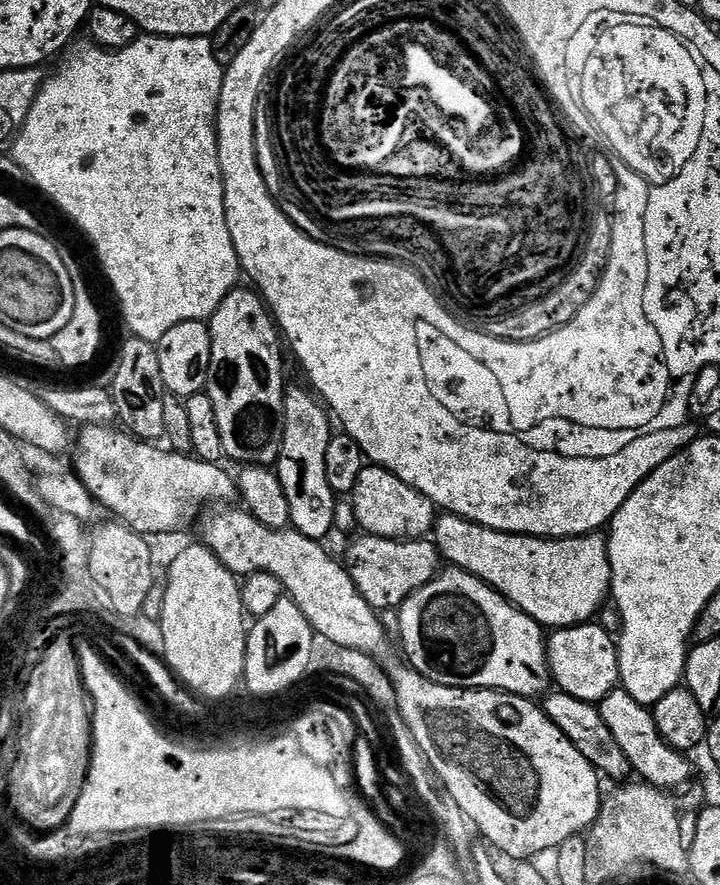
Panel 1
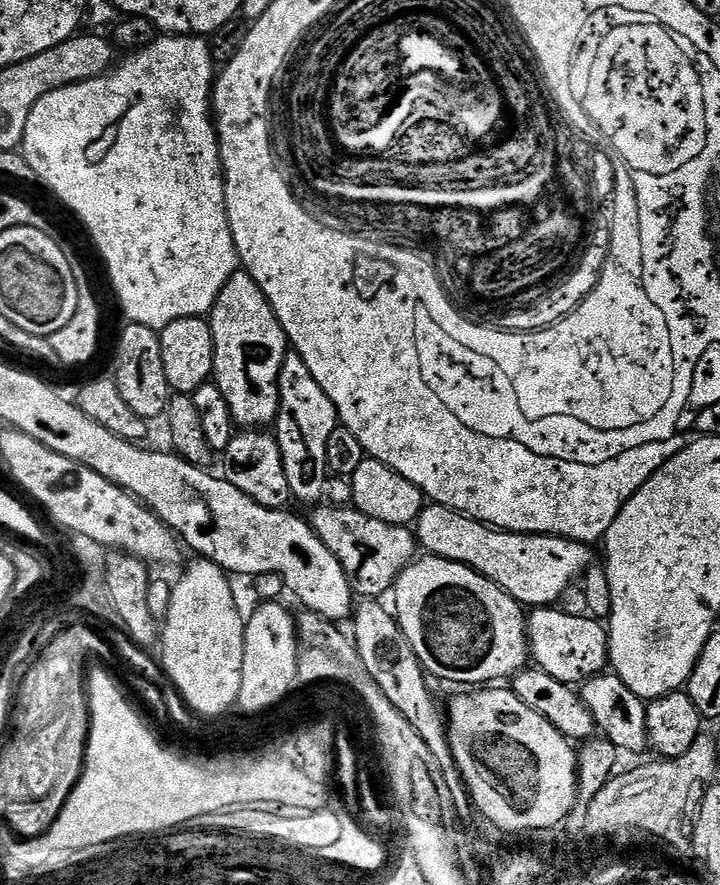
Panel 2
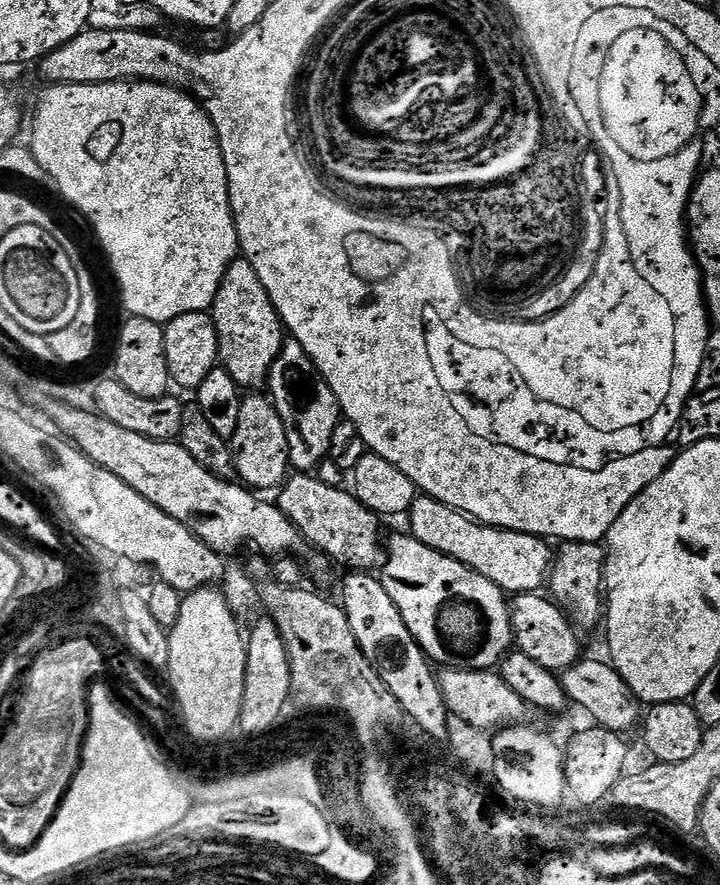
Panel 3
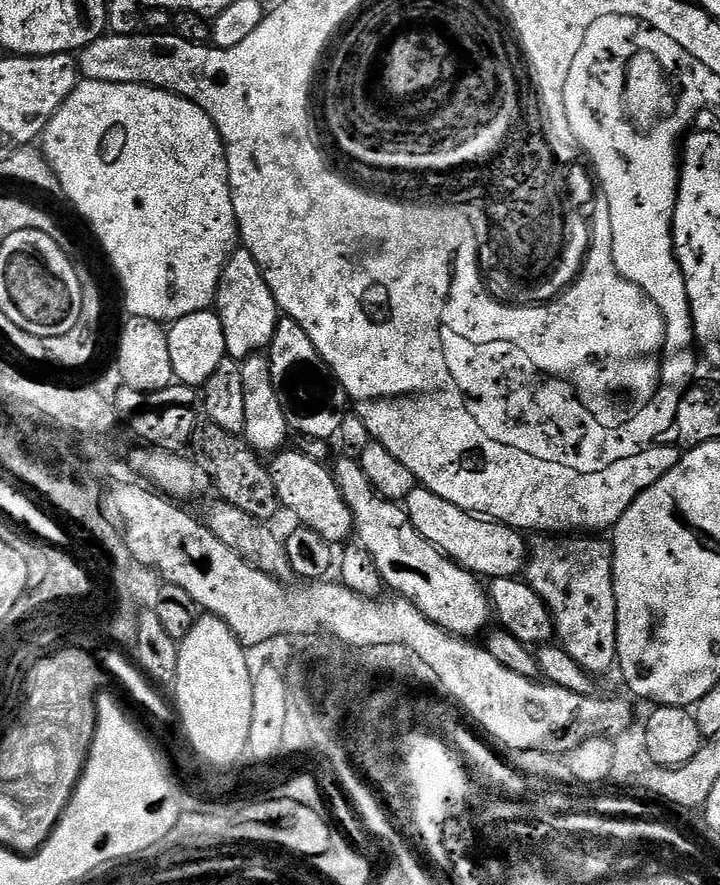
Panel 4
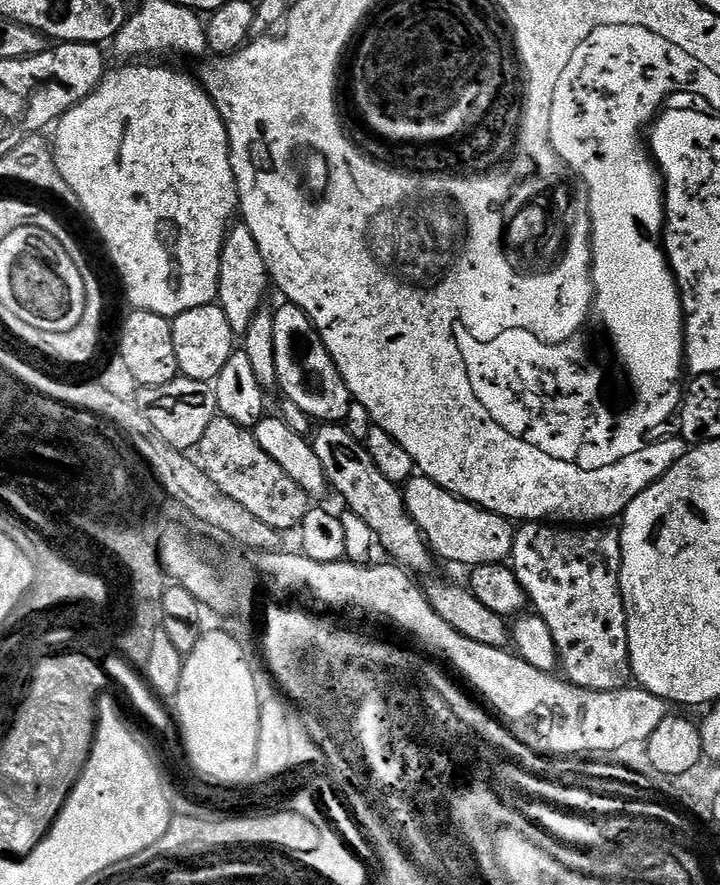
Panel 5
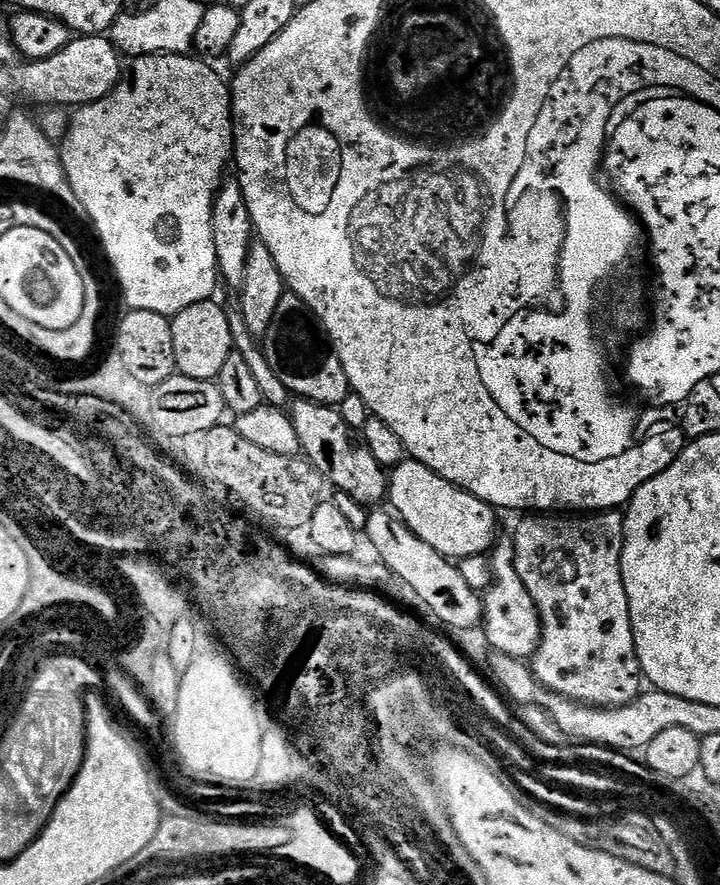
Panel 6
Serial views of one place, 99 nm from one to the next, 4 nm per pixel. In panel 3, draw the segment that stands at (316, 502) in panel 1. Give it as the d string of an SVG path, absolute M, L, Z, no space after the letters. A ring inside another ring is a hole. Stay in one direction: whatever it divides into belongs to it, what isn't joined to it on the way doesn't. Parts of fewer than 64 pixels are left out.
M285 339L278 358L268 372L266 388L286 426L289 465L300 474L319 469L321 462L328 459L330 438L334 438L334 426L340 424L342 413L334 390L330 390L310 354L302 350L297 340Z

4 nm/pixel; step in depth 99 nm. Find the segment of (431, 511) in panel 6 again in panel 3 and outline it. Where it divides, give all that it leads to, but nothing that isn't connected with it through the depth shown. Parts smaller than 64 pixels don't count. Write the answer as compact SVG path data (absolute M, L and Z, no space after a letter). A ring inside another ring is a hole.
M417 495L412 511L406 520L412 523L411 535L426 546L454 558L478 574L490 578L506 594L521 592L539 593L545 587L554 559L553 549L547 539L531 536L525 532L508 532L504 528L492 528L465 516L457 508L446 506L432 496Z

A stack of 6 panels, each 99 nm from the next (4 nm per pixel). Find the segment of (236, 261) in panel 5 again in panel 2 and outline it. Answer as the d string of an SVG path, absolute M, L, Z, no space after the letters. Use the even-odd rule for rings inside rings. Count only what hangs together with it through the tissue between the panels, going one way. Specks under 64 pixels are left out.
M236 271L222 286L210 313L210 323L214 338L214 383L226 398L233 421L244 430L271 425L280 413L278 378L290 345L266 294L262 294L258 282L248 272Z

